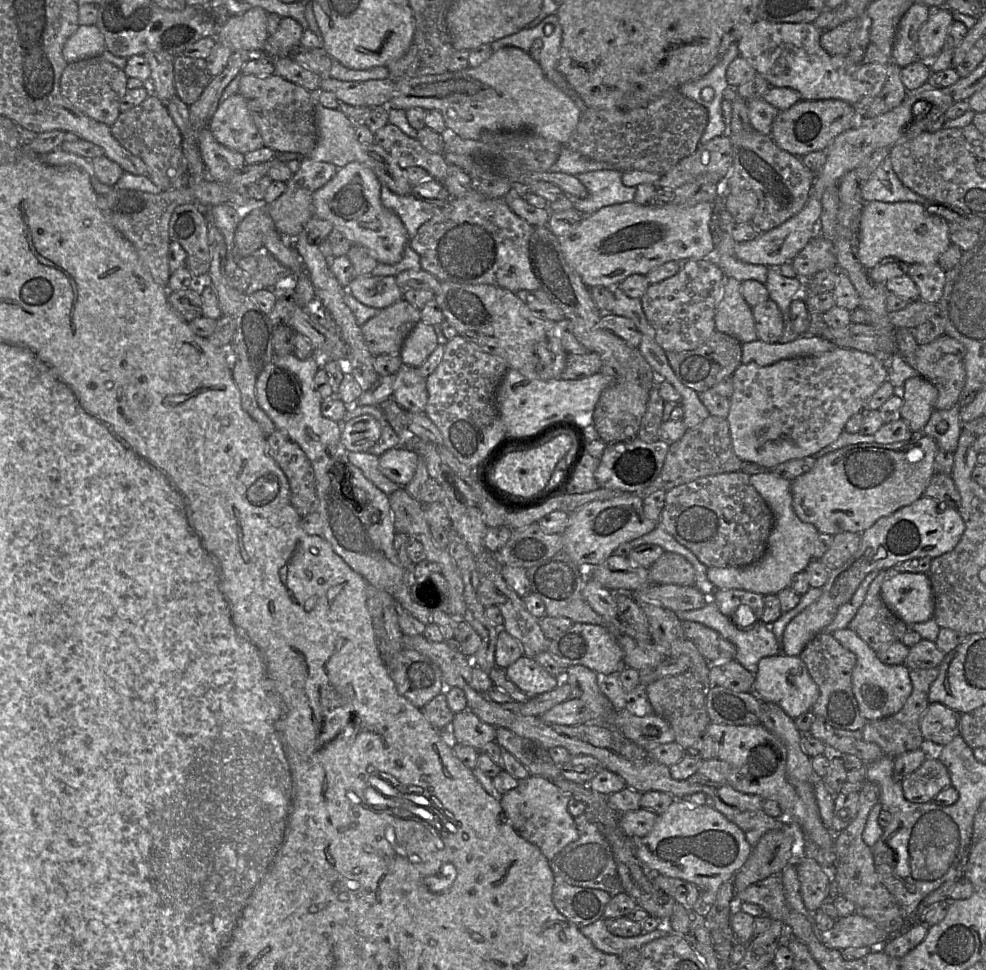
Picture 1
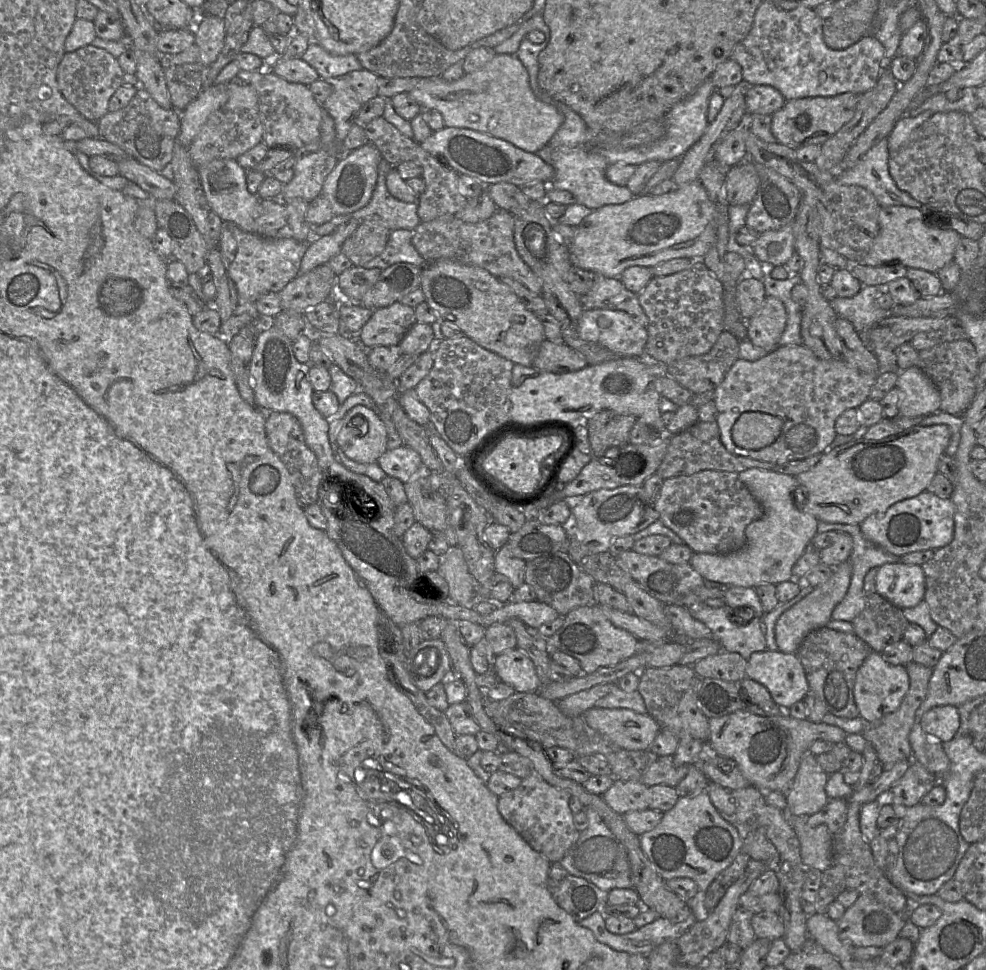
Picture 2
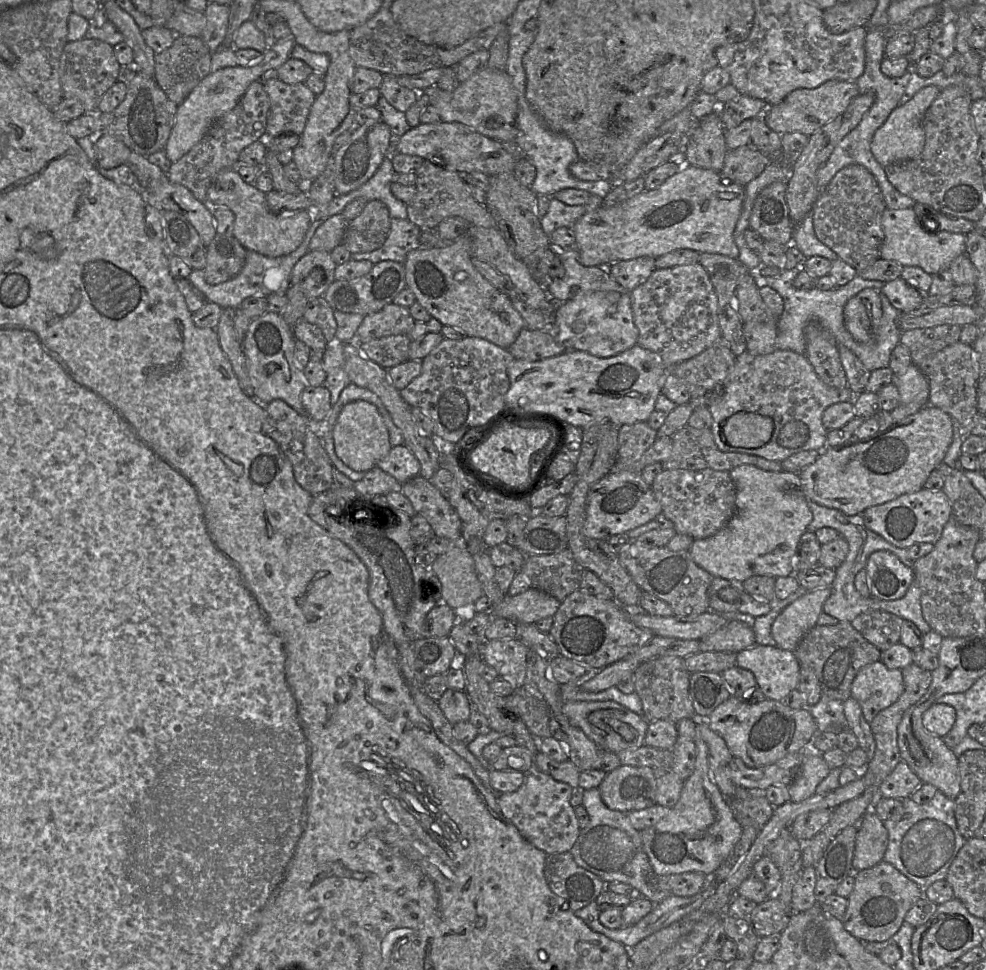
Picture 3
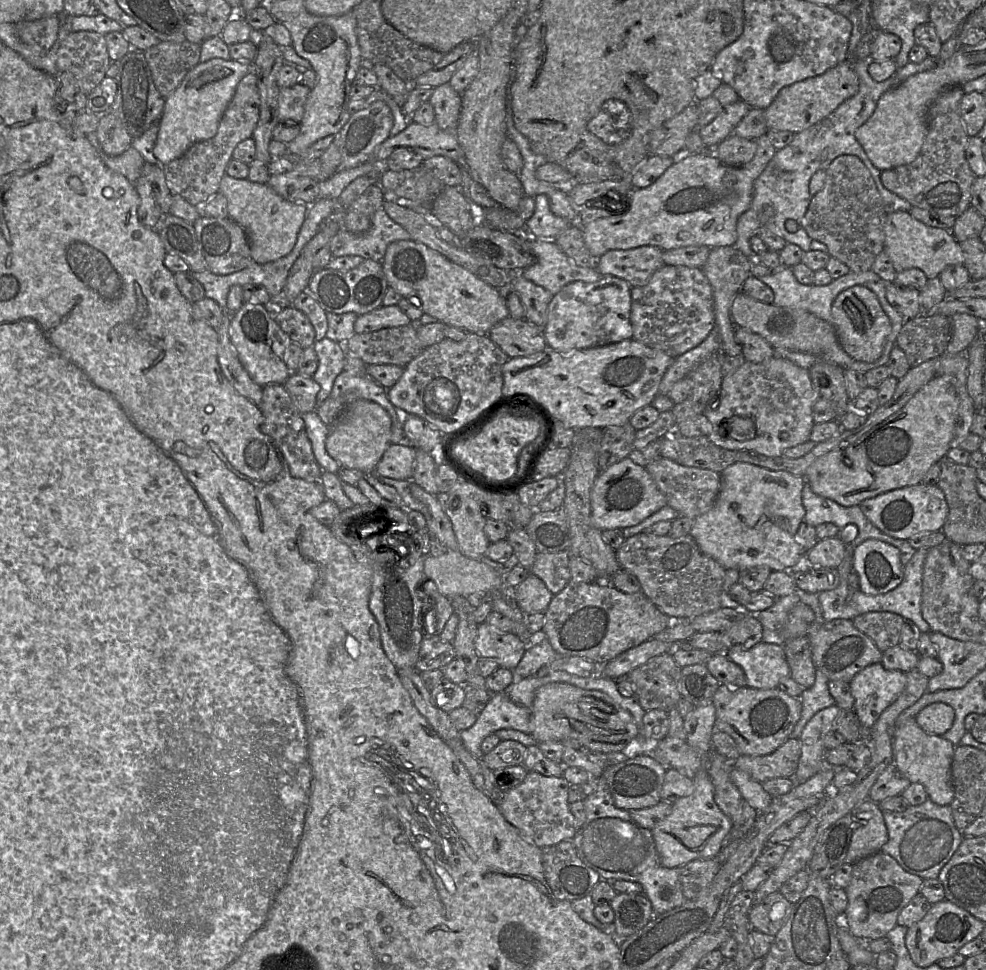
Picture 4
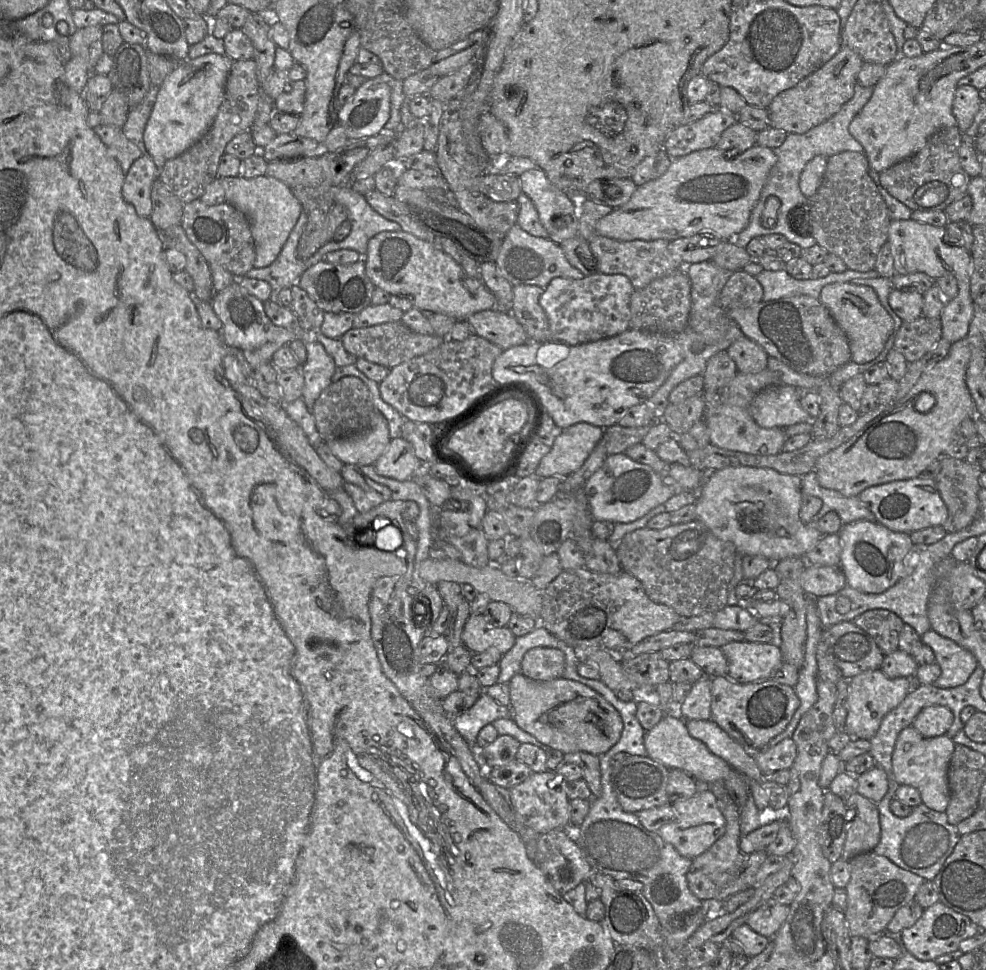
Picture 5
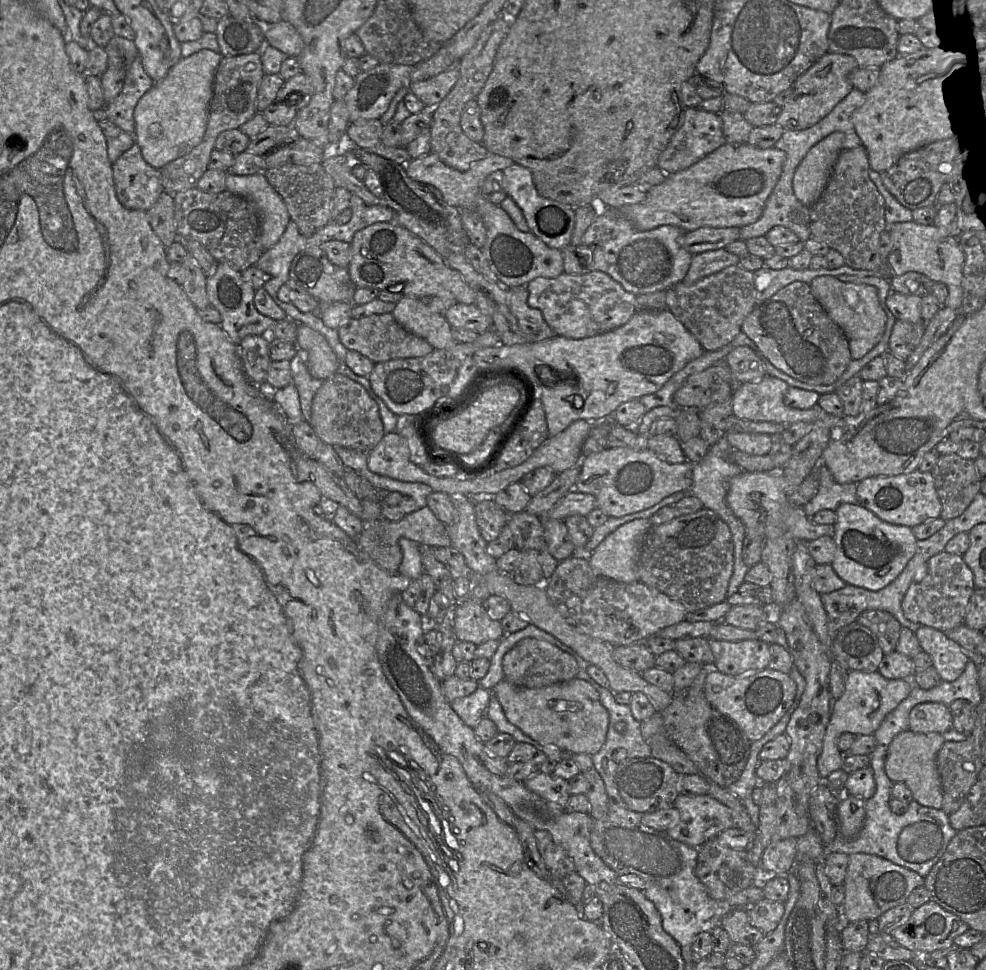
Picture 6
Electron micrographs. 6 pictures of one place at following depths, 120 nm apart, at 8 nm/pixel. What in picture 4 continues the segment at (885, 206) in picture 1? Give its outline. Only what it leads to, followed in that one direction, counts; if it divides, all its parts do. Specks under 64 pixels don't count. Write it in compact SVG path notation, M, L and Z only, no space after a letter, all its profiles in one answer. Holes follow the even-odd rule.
M897 211L888 214L884 225L884 252L892 261L897 273L910 268L924 272L928 279L939 277L950 265L964 264L965 254L951 230L930 227L912 217L910 212Z

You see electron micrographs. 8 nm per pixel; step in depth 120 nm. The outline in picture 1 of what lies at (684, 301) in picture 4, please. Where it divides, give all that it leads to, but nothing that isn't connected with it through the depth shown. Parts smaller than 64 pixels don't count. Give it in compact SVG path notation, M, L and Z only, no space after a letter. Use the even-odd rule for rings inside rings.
M699 259L685 261L674 276L649 285L640 298L642 309L655 329L656 342L665 351L693 350L716 331L716 307L726 278L710 259Z

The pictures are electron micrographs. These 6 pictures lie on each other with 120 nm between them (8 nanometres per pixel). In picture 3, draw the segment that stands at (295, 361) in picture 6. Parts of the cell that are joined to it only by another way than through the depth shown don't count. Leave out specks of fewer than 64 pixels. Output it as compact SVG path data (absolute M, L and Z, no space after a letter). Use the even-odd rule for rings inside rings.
M336 338L332 342L327 343L321 361L326 372L323 386L330 392L330 403L332 406L338 401L342 390L351 383L345 370L343 345Z

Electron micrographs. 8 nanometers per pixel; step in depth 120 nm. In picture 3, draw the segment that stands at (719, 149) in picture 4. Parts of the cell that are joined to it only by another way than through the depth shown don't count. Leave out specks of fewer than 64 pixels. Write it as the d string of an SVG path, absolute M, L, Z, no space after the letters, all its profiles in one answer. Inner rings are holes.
M749 144L728 150L721 174L727 182L746 186L763 172L769 162L767 155Z

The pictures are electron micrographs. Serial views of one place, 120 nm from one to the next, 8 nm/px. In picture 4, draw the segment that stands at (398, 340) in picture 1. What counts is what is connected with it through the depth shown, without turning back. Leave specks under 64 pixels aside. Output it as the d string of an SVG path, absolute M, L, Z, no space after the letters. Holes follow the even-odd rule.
M381 306L371 312L360 314L354 324L355 333L369 333L383 328L405 326L411 319L397 306Z

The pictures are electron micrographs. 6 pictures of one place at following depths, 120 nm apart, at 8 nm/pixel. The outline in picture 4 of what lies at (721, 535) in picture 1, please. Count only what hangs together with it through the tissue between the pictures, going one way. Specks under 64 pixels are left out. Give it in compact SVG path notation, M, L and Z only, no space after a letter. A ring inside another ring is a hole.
M663 457L649 462L646 464L645 468L655 481L659 490L666 496L667 505L675 509L679 516L695 519L696 517L709 511L717 499L720 489L720 473L710 469L684 466L679 464L677 461Z

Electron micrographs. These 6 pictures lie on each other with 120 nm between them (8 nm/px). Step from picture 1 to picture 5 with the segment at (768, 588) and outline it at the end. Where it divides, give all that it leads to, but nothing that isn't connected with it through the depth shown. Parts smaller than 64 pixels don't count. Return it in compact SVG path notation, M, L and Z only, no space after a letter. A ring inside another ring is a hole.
M748 466L726 467L716 470L707 477L703 486L696 492L696 513L697 519L700 520L709 530L719 539L729 541L736 547L737 553L741 555L759 555L766 557L771 563L780 561L788 557L804 557L819 540L824 536L815 524L806 524L800 519L800 509L802 502L802 476L782 474L771 468L757 468Z

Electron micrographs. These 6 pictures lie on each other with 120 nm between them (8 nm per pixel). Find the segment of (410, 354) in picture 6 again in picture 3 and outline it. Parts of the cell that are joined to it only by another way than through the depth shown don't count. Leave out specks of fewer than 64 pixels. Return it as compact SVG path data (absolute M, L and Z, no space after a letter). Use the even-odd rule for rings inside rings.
M406 334L358 341L362 354L385 369L399 365L408 359L411 339Z

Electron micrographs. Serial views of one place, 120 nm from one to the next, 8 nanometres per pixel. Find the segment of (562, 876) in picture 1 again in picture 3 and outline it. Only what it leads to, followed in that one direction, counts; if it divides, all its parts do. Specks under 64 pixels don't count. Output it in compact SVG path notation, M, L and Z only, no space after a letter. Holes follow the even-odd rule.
M599 788L585 790L582 805L588 813L589 822L580 829L578 839L570 850L577 865L599 877L605 884L618 882L630 885L654 905L672 895L664 886L663 878L658 878L653 872L643 848L641 832L632 826L628 813L607 807Z

